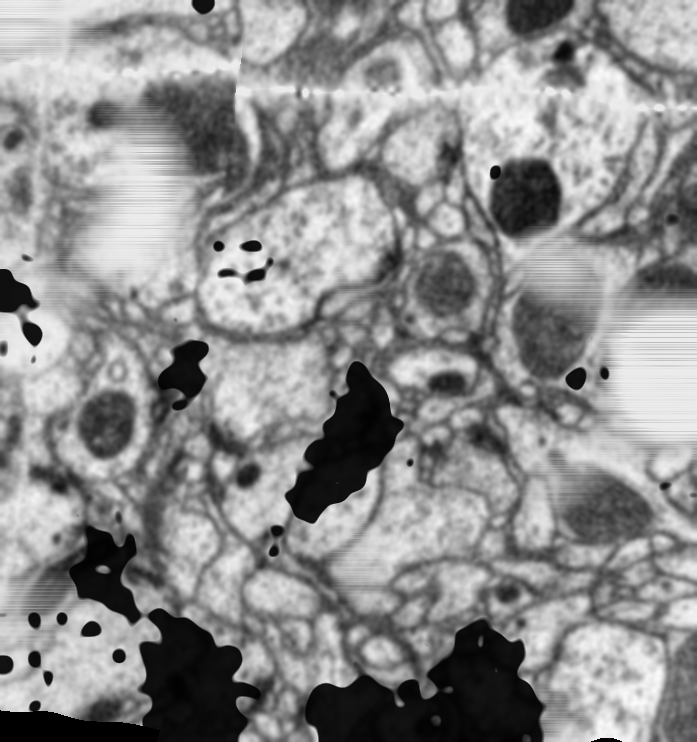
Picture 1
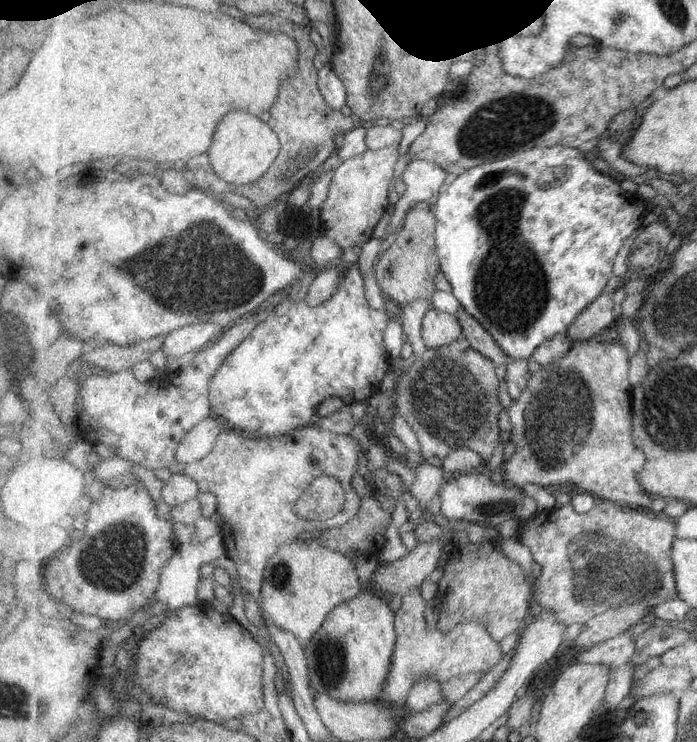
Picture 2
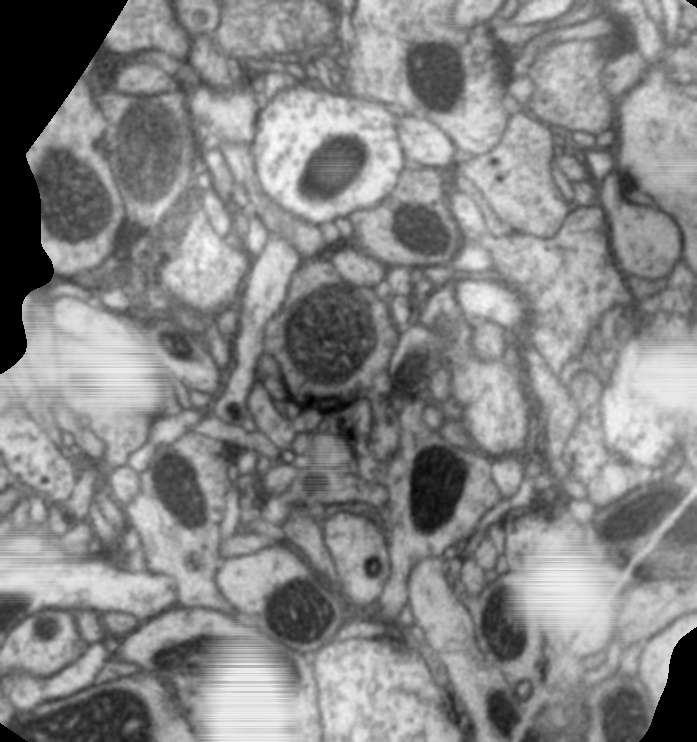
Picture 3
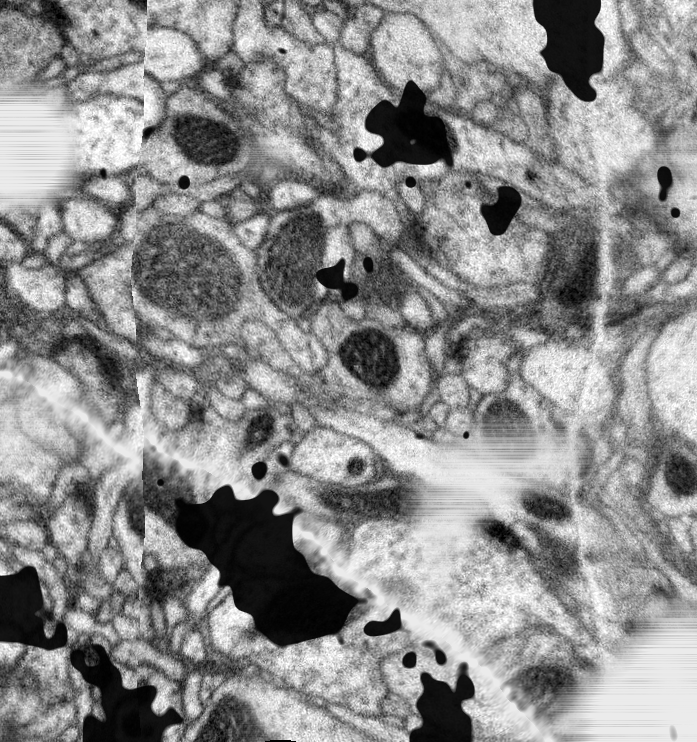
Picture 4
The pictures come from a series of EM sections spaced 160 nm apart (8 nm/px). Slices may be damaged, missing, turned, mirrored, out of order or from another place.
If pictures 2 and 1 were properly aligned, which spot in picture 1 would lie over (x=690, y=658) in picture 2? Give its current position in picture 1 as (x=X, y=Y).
(x=682, y=590)

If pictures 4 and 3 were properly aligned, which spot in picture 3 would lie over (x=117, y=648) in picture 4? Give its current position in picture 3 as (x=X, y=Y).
(x=75, y=541)

